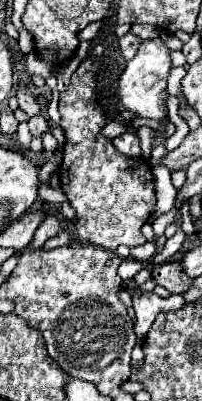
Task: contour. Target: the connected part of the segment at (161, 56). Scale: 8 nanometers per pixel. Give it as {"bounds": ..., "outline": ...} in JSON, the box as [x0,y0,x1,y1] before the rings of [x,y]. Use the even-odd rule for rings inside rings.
{"bounds":[119,39,173,119],"outline":[[[149,39],[143,41],[137,55],[127,63],[121,79],[119,79],[119,97],[121,97],[121,105],[141,117],[149,117],[149,119],[167,119],[167,105],[165,99],[169,97],[167,93],[167,75],[169,69],[173,67],[171,57],[169,57],[169,49],[165,47],[165,43],[161,39]]]}

